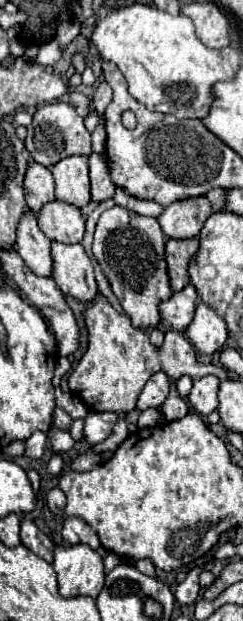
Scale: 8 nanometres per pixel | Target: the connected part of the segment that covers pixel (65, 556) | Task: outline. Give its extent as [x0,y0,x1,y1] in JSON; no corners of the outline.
[52,543,106,599]

